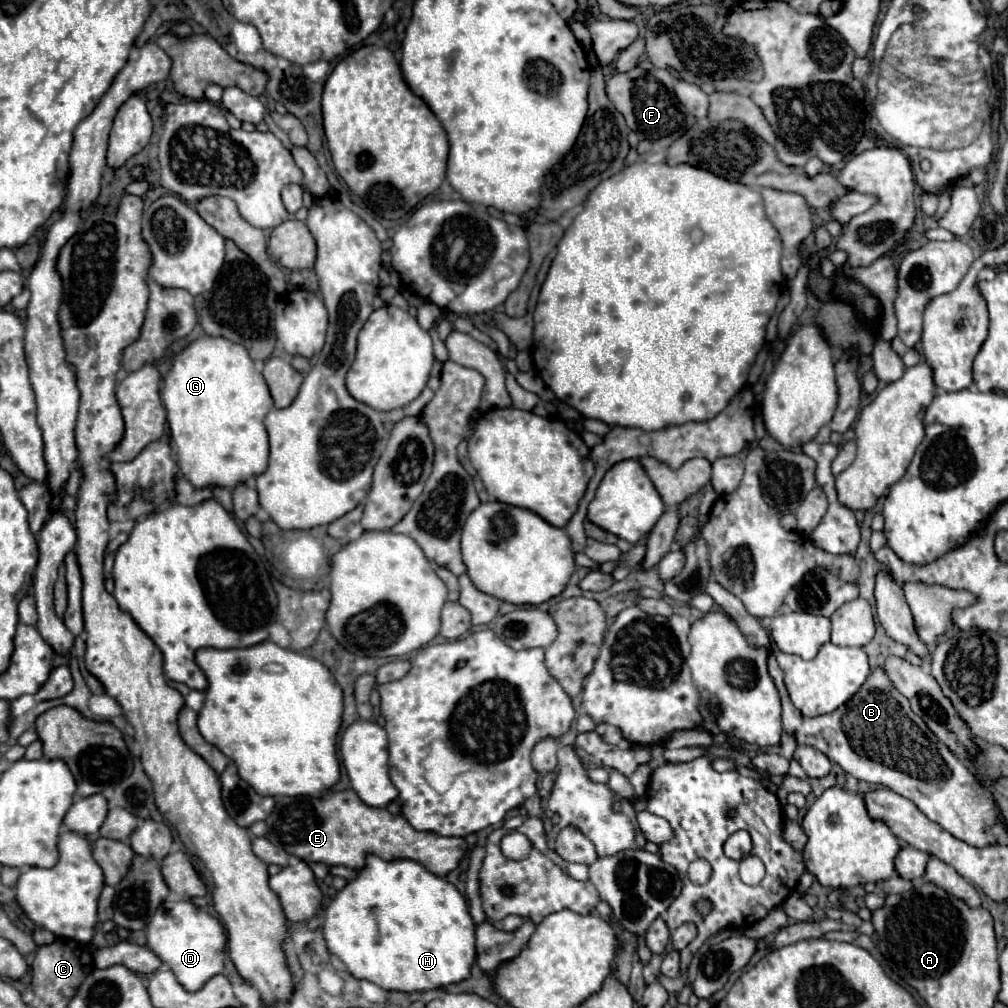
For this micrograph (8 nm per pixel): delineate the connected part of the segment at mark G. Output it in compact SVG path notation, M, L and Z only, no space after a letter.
M200 336L190 342L180 354L176 354L166 378L162 380L162 404L168 414L170 436L178 446L180 468L184 476L196 488L240 484L250 476L264 472L268 464L268 434L264 428L264 416L274 408L268 396L268 386L260 372L256 372L248 350L222 336Z

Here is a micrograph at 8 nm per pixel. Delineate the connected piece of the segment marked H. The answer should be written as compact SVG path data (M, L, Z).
M366 856L366 864L324 908L324 940L328 950L338 956L354 978L364 978L384 990L422 992L468 978L476 958L474 928L464 896L444 878L428 872L414 860L380 860Z

